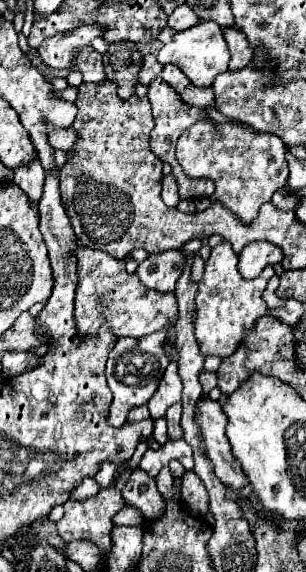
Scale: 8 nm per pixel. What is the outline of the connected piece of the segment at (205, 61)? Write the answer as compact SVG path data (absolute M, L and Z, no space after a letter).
M197 23L191 29L175 33L173 41L161 47L161 51L157 55L157 61L161 65L173 63L173 65L181 67L181 71L187 75L187 79L195 87L211 87L213 79L219 73L227 71L229 49L227 49L227 43L223 39L223 31L217 27L217 23Z

